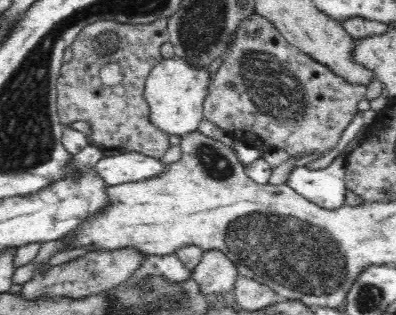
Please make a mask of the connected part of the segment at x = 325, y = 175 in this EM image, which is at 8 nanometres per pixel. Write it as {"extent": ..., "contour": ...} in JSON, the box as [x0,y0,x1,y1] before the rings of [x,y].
{"extent":[285,151,345,207],"contour":[[[345,151],[336,157],[326,169],[311,171],[304,167],[293,168],[285,183],[309,201],[325,207],[339,207],[345,201]]]}

